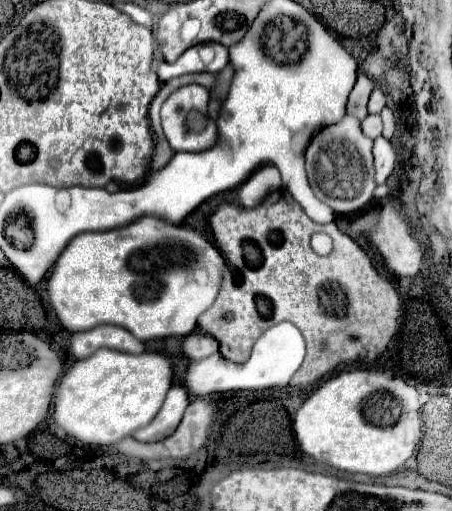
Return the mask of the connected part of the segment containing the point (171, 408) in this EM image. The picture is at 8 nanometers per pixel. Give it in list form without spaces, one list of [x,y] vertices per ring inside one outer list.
[[[179,385],[171,387],[157,417],[147,427],[135,431],[133,437],[143,443],[155,443],[155,441],[167,439],[169,435],[175,433],[177,425],[181,423],[181,417],[183,417],[183,411],[187,405],[189,405],[187,389],[183,389]]]

